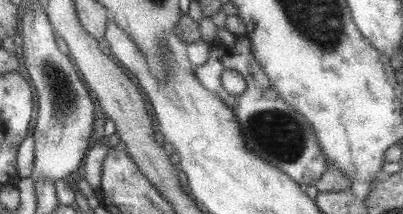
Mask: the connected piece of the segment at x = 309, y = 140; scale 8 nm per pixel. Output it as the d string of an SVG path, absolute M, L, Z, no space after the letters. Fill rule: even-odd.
M245 36L235 37L234 45L230 47L221 42L214 43L209 47L206 61L192 70L204 89L220 97L224 105L230 107L244 137L244 143L250 151L283 171L302 187L313 186L320 179L327 166L326 157L316 143L312 127L296 109L284 103L284 99L280 99L280 95L271 89L268 77L249 51L249 41ZM224 69L232 69L244 77L246 89L240 95L230 95L221 87L220 74Z

